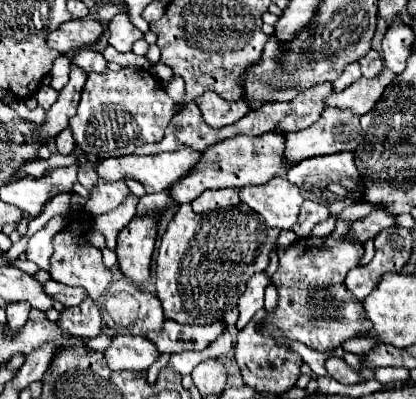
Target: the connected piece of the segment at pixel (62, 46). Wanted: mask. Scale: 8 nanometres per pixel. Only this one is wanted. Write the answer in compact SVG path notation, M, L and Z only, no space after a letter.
M85 16L85 18L77 18L61 24L59 30L49 34L47 46L63 54L63 52L71 52L71 50L95 44L101 38L101 34L103 34L101 22L93 16Z

